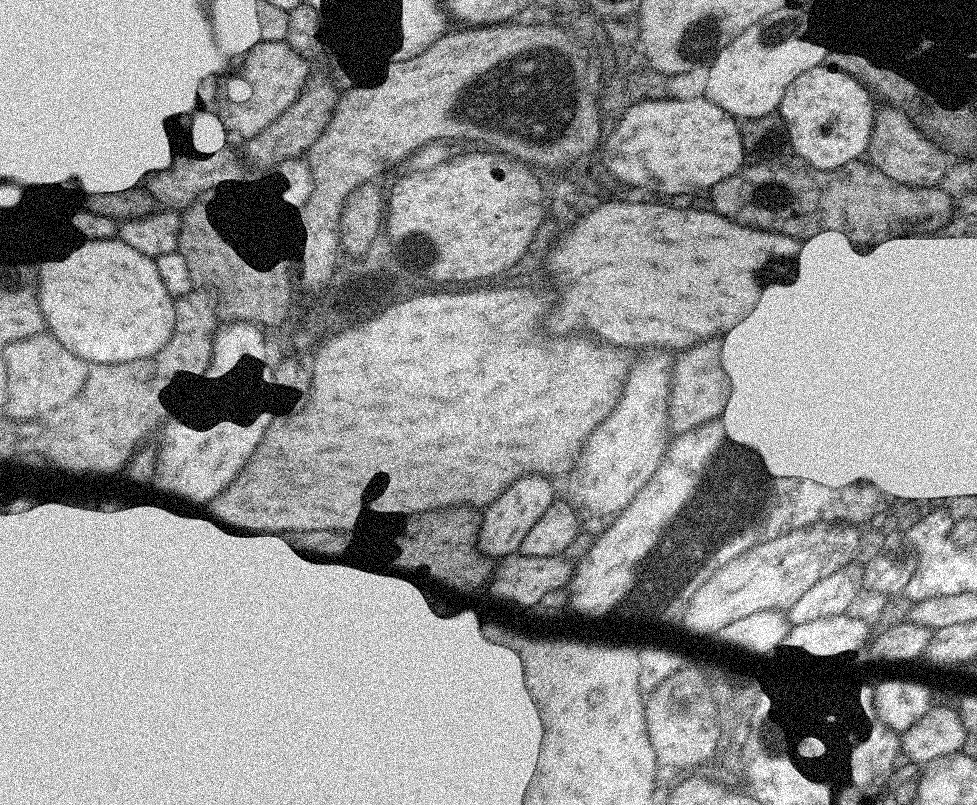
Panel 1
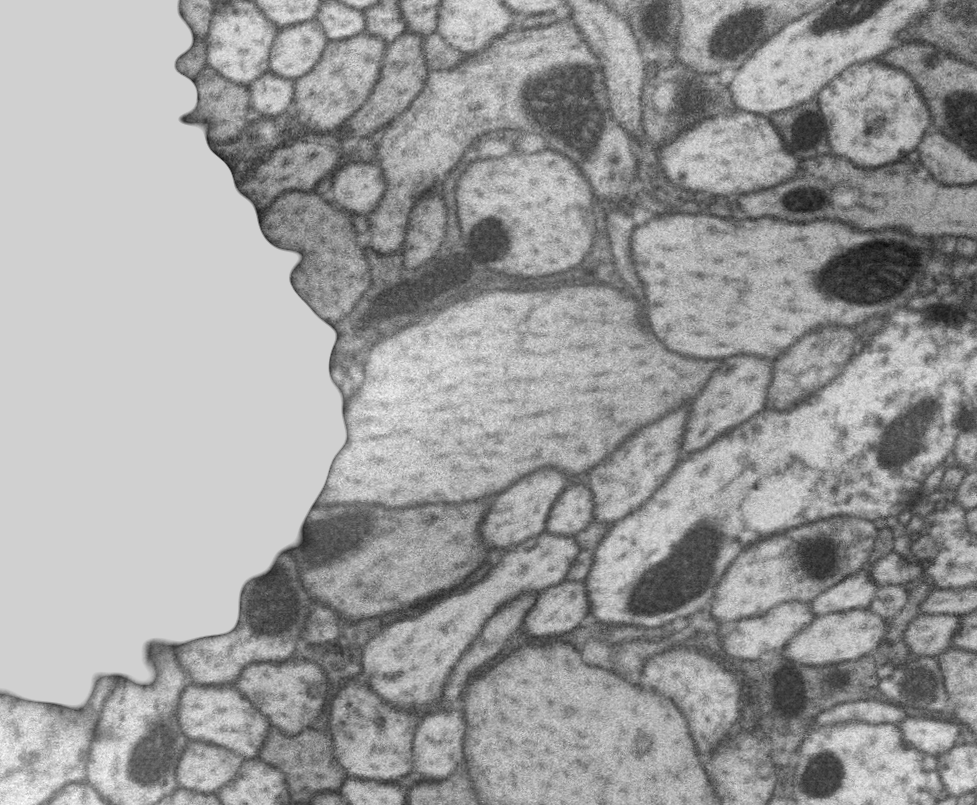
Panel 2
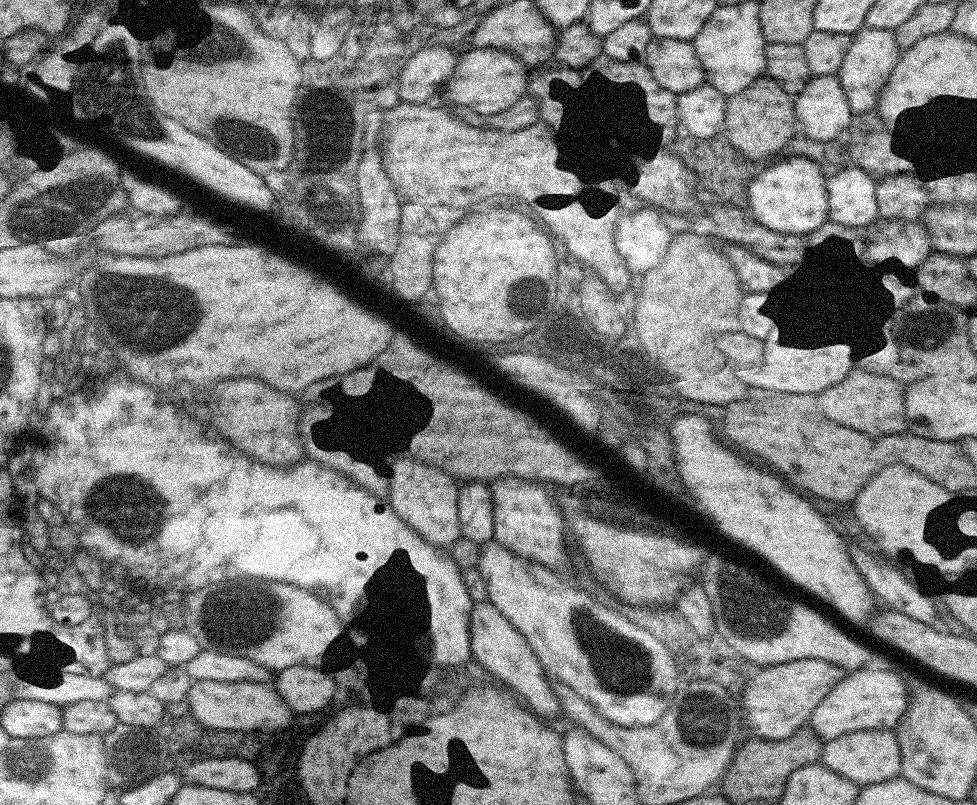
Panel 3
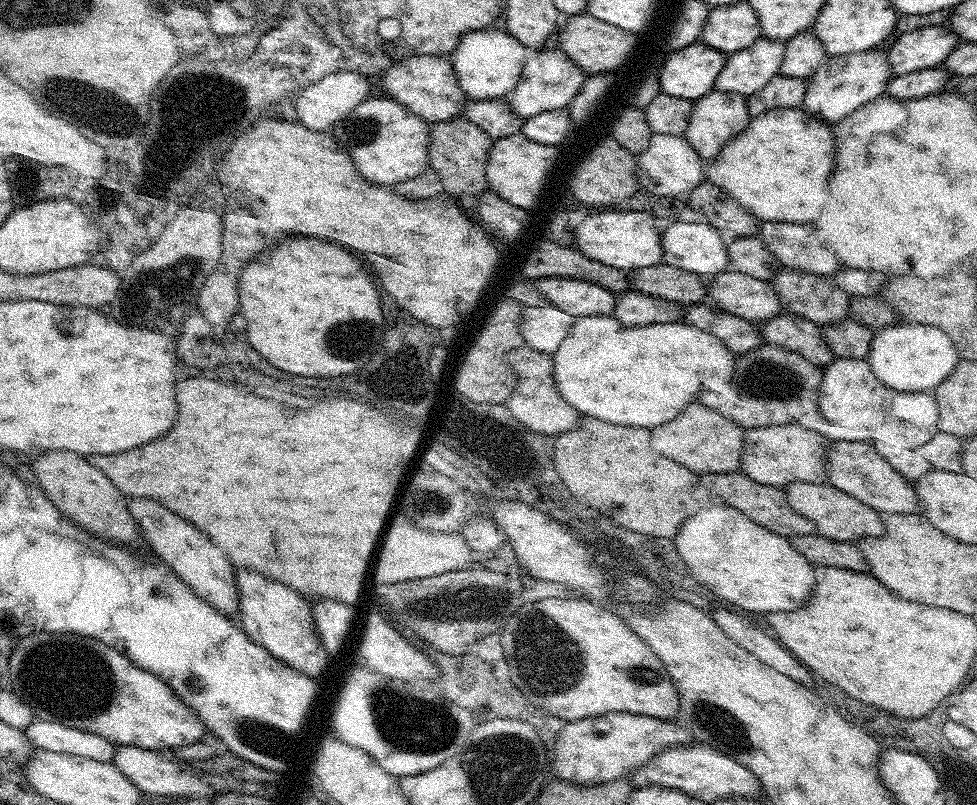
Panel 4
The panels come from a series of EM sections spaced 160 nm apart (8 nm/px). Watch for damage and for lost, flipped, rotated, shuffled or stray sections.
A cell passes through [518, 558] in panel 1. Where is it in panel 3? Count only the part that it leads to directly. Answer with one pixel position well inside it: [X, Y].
[626, 678]

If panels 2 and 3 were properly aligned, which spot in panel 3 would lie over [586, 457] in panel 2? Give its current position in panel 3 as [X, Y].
[453, 451]

